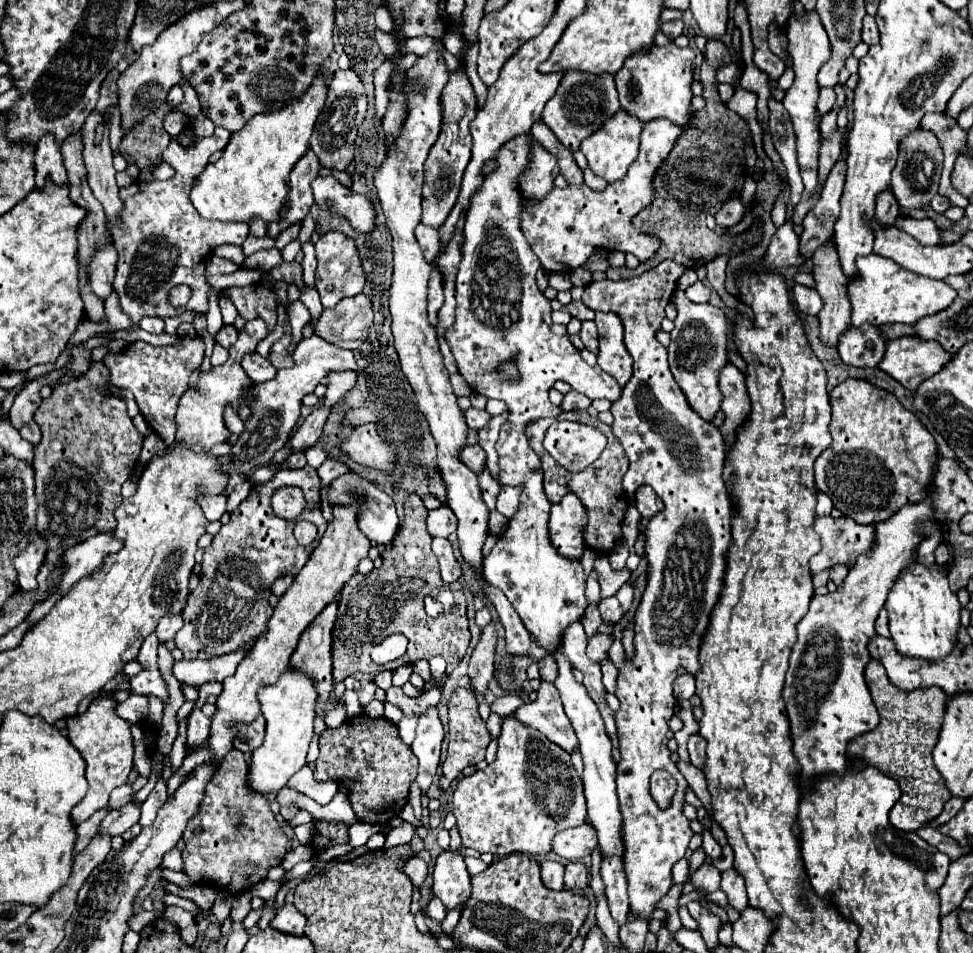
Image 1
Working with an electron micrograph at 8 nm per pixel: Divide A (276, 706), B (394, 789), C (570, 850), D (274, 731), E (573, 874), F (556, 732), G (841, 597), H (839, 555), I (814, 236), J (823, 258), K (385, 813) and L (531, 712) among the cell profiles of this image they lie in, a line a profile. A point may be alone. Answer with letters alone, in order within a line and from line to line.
A D
B K
C
E
F L
G
H
I
J

